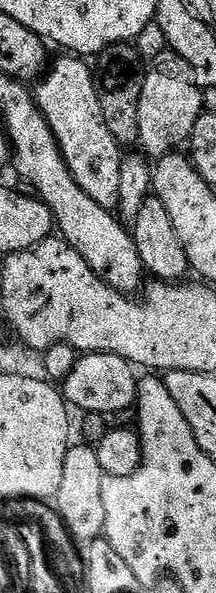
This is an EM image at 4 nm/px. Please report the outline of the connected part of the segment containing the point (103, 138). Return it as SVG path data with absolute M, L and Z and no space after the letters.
M62 54L58 61L51 63L48 74L41 77L40 83L33 89L34 101L38 103L38 109L44 114L52 134L62 151L62 160L68 166L76 186L93 198L96 203L111 210L117 209L118 195L120 194L120 162L124 155L123 145L112 138L108 126L104 126L104 114L100 110L100 98L95 73L90 73L90 68L85 59L73 54Z

